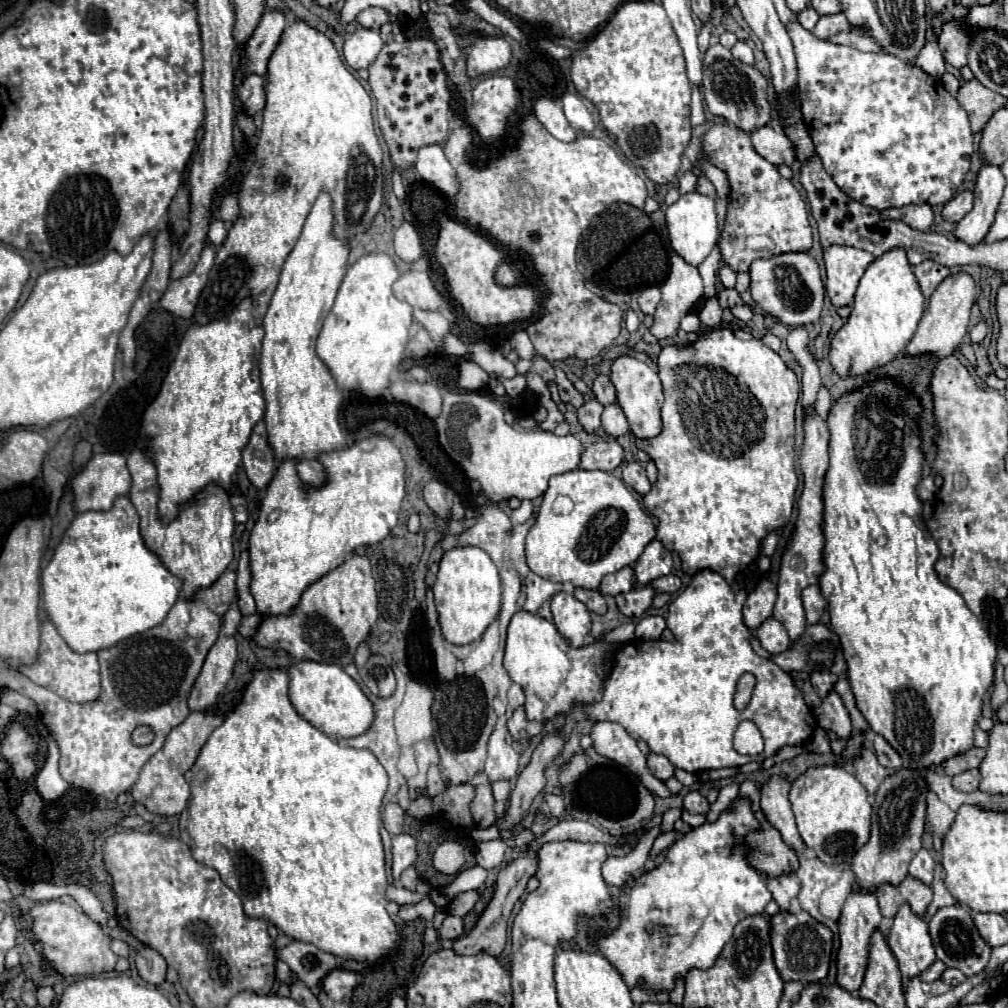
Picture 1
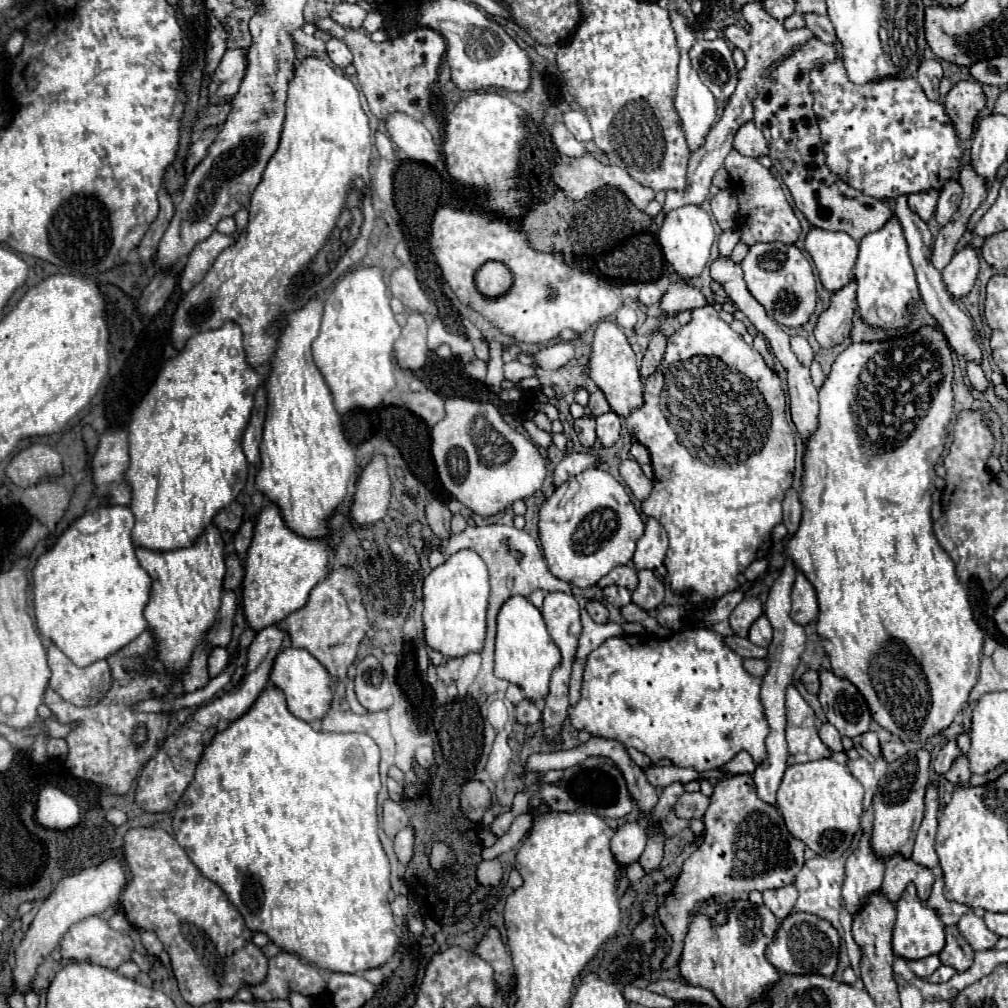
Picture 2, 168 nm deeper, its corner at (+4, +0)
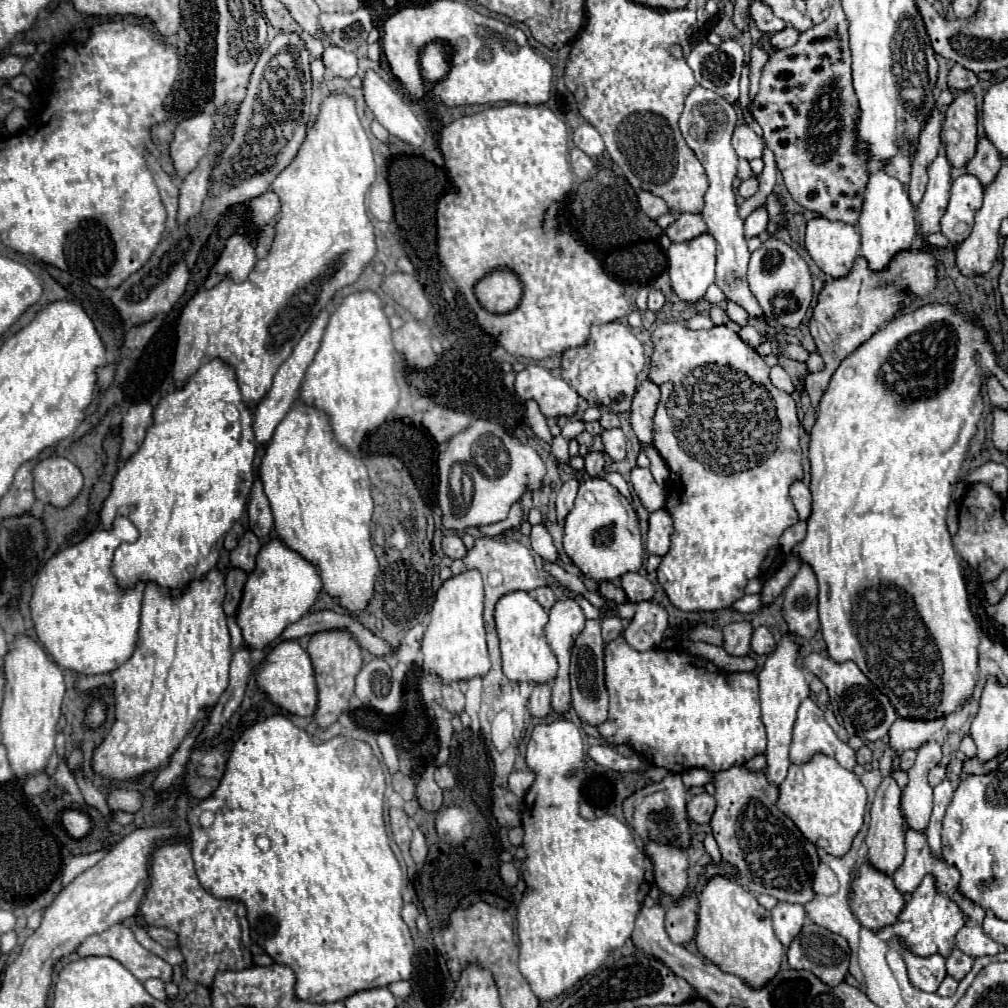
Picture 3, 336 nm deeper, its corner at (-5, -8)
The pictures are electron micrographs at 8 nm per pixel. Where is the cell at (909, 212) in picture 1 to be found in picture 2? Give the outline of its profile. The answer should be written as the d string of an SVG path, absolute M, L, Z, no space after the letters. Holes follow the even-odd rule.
M925 190L921 194L911 194L909 196L909 208L923 220L929 222L929 218L935 212L935 204L937 204L939 192L937 190Z

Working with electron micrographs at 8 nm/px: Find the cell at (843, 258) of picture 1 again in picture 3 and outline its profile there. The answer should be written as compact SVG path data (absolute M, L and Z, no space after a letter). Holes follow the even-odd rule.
M814 218L806 226L806 250L828 278L846 278L860 256L860 234L854 226Z

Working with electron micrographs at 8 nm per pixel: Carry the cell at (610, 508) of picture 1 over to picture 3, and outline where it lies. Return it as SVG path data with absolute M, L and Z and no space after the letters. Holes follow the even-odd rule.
M588 478L580 484L574 508L564 520L564 552L594 582L612 582L626 572L638 572L644 560L638 516L614 486L602 478Z

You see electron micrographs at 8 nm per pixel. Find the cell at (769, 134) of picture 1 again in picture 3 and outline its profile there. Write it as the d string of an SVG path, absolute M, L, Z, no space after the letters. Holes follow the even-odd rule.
M746 124L736 126L734 136L732 136L732 146L734 146L736 154L744 160L762 158L762 154L764 154L764 140L754 130L750 130Z

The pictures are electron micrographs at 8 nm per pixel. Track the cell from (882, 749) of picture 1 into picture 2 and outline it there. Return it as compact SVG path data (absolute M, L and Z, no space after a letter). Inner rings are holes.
M891 740L891 742L881 744L881 752L883 752L883 758L885 758L887 762L893 762L893 760L901 758L901 756L907 752L907 748L905 748L905 744L903 744L903 742Z

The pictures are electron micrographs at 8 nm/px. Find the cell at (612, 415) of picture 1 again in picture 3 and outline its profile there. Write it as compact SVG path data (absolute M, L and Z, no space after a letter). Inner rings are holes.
M610 428L610 430L602 430L602 442L604 442L604 452L614 460L624 460L626 456L626 436L622 432L622 428Z

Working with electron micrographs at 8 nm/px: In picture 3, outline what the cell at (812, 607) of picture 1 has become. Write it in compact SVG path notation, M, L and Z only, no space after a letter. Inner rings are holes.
M802 564L784 592L784 620L796 636L812 638L820 630L818 620L818 584L812 568Z

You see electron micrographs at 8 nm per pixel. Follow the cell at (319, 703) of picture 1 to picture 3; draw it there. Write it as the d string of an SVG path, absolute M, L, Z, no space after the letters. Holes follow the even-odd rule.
M278 642L274 644L272 652L264 658L260 670L258 670L258 686L268 694L268 700L274 704L280 704L290 714L312 718L318 708L318 688L314 678L314 666L304 648L300 648L298 642Z

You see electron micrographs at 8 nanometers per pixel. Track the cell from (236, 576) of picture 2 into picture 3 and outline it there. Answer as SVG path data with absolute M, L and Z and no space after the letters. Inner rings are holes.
M246 532L240 540L240 544L232 550L230 554L230 564L232 568L240 568L246 574L252 574L254 566L256 566L256 556L260 550L260 542L252 532Z

